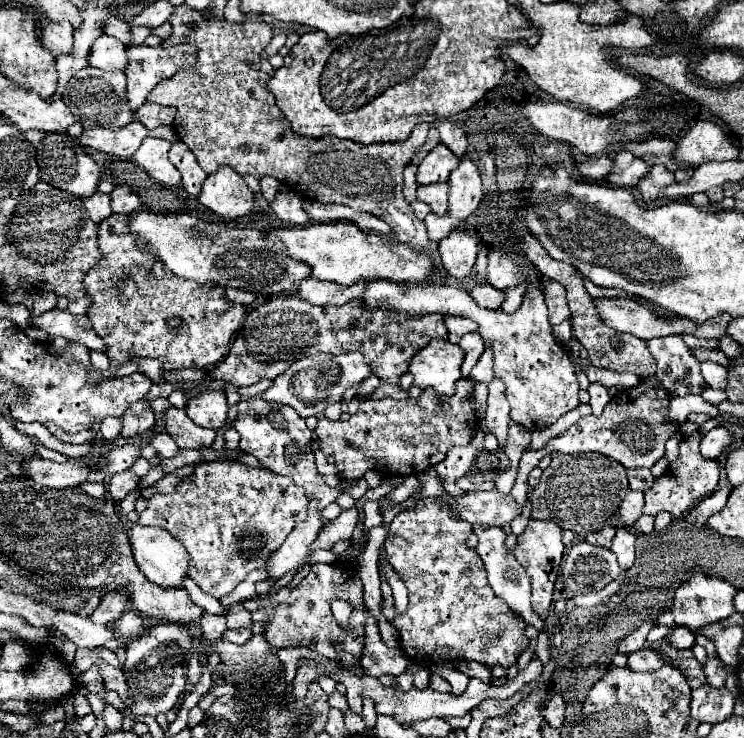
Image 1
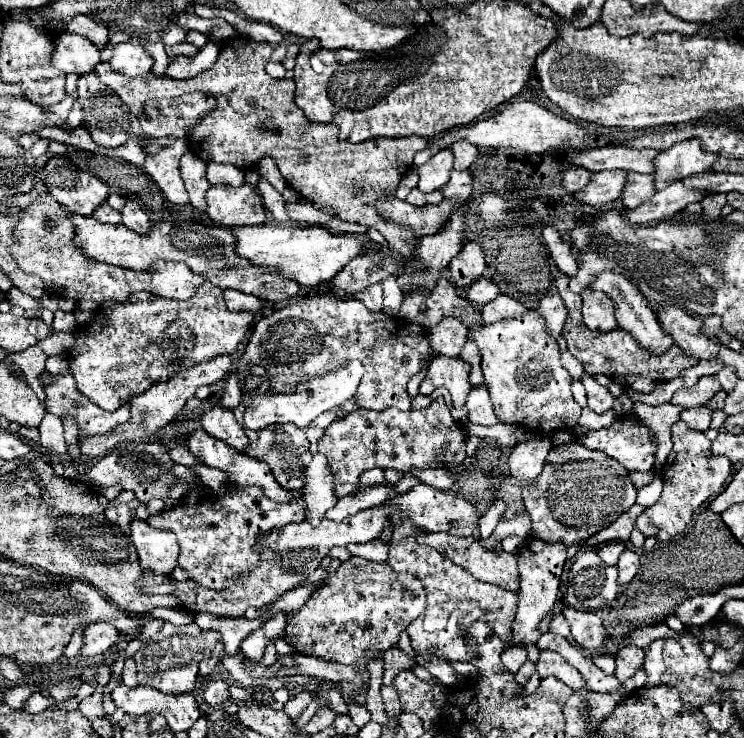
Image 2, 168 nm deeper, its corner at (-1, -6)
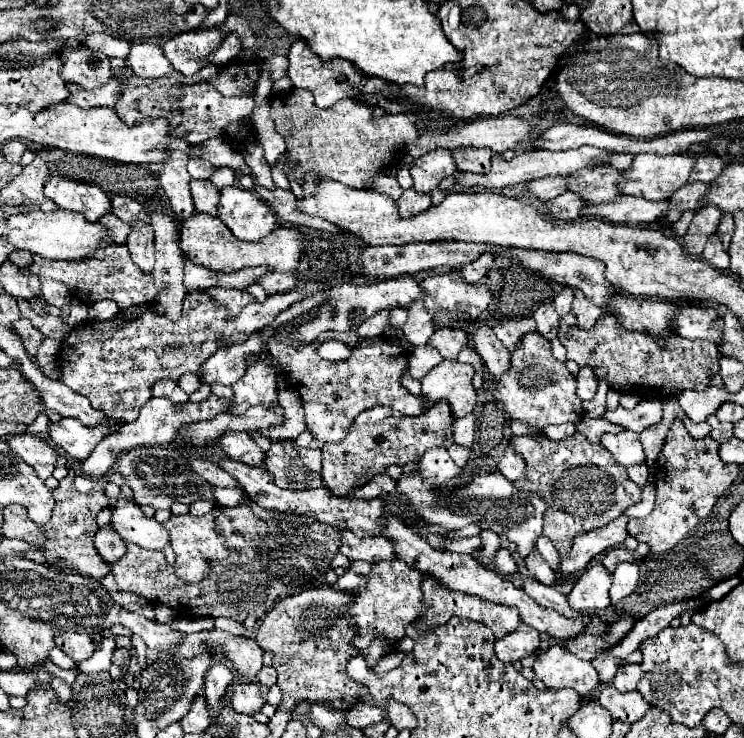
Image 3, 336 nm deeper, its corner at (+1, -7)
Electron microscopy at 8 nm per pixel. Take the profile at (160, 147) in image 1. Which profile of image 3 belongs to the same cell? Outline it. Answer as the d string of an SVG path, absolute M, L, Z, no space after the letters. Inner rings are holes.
M173 150L165 162L161 162L159 184L165 190L171 208L177 216L189 218L195 208L189 192L189 172L187 172L187 156L181 150Z

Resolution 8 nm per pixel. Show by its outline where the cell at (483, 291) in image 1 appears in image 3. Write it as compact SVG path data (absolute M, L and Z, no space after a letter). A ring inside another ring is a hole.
M489 318L489 326L495 332L495 336L509 348L513 350L513 346L519 342L521 334L533 332L535 330L535 322L533 318Z

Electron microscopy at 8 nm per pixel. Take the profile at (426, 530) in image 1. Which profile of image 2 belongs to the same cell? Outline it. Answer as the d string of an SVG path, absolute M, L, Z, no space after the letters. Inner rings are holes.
M407 519L401 521L397 529L393 529L391 557L387 561L393 569L415 575L427 591L427 601L429 601L427 609L423 611L423 615L411 621L411 629L407 627L413 649L431 651L445 661L471 663L475 659L475 653L467 649L463 629L467 629L467 625L475 623L477 619L487 621L495 629L495 635L499 635L509 645L511 621L515 619L515 611L517 611L517 593L507 593L497 585L475 581L471 573L467 573L465 569L459 569L459 565L451 565L451 561L443 557L443 553L435 553L435 549L427 549L427 545L415 545L413 541L415 537L411 537L411 533L419 533L419 531L421 529L411 525Z

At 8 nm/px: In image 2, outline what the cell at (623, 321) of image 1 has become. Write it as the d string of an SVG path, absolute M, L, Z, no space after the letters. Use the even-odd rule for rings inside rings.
M585 289L581 293L583 297L583 321L593 331L607 331L617 329L615 321L615 305L611 305L611 299L605 297L601 291Z

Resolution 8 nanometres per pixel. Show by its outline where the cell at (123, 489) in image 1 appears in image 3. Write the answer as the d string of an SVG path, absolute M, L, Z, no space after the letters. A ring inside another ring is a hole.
M101 526L95 534L95 548L101 554L101 558L109 564L117 562L125 554L125 542L123 538L113 530L113 526Z

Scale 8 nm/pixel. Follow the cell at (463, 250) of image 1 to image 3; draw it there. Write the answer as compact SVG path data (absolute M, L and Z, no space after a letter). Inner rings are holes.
M481 254L481 258L477 258L477 260L461 266L459 272L461 272L461 276L465 278L465 282L475 284L475 282L479 282L479 280L489 272L491 262L493 262L493 256L491 256L491 254Z

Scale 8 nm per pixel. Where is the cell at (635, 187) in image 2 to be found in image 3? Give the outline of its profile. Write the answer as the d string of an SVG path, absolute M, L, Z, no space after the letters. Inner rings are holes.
M597 166L593 170L579 170L567 176L567 190L577 192L589 204L611 202L621 196L619 172L611 166Z

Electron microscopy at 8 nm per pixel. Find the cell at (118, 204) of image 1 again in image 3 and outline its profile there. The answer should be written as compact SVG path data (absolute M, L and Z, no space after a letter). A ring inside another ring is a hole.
M135 222L131 228L131 234L127 238L127 248L131 252L133 262L143 270L151 272L153 270L153 230L145 222Z

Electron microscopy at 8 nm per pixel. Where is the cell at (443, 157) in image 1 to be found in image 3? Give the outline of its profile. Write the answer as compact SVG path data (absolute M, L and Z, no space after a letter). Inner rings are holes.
M433 150L409 166L413 176L413 188L417 192L431 192L439 186L439 182L455 172L455 160L451 158L449 150Z

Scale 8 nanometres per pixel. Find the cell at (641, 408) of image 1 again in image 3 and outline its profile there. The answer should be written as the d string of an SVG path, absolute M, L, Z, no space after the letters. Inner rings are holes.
M623 430L619 434L603 434L601 436L601 446L613 454L613 458L621 466L635 466L645 462L645 452L639 442L639 434L631 430Z

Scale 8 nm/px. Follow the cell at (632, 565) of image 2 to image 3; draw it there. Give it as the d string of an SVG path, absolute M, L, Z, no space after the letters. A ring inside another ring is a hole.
M619 562L613 572L611 602L617 604L625 596L629 596L637 584L639 584L639 566L635 562Z

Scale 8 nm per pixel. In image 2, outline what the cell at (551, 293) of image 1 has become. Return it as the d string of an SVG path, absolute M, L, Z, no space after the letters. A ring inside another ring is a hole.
M551 293L551 295L545 295L539 303L539 309L537 309L543 319L545 319L545 327L547 327L547 333L551 337L559 337L561 331L563 331L563 323L567 319L567 309L563 305L563 299L557 295L557 293Z

